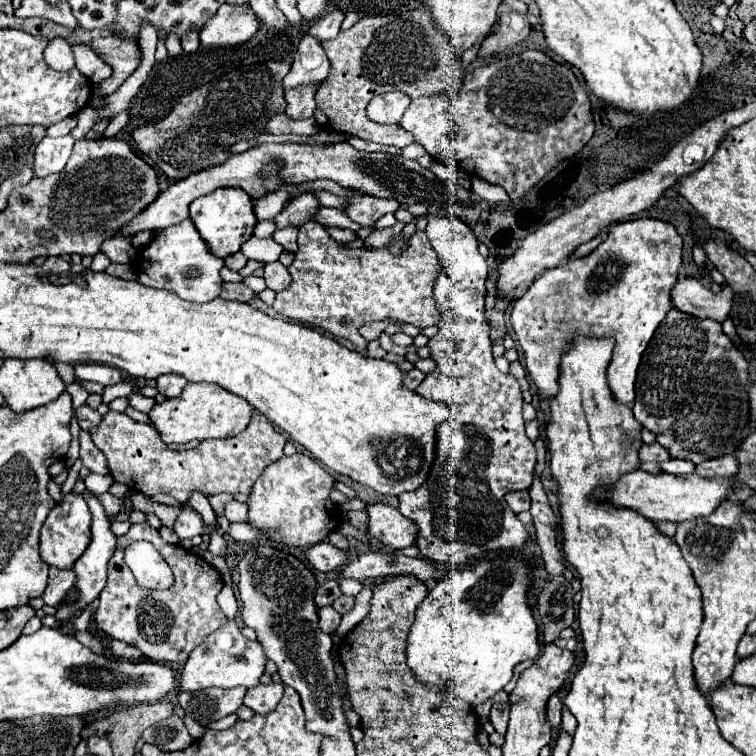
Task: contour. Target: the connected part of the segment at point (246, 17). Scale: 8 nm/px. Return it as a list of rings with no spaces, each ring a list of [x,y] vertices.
[[[223,4],[201,30],[201,46],[235,46],[247,42],[261,22],[249,4]]]

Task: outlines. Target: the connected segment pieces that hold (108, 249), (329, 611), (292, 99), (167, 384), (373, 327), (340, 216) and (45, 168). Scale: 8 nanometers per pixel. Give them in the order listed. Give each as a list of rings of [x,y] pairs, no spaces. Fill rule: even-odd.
[[[109,238],[107,242],[103,242],[101,252],[111,262],[119,262],[119,264],[133,264],[137,258],[137,252],[135,248],[131,248],[129,238]]]
[[[325,606],[325,608],[319,608],[317,610],[319,614],[319,628],[323,632],[333,632],[339,628],[339,622],[341,622],[341,616],[331,608],[331,606]]]
[[[315,82],[315,86],[299,86],[299,90],[287,90],[285,100],[287,100],[287,114],[295,120],[301,118],[311,118],[315,112],[315,90],[321,84]]]
[[[165,374],[157,378],[157,390],[167,396],[167,398],[175,398],[181,394],[181,390],[185,388],[187,380],[183,376],[175,376],[175,374]]]
[[[389,320],[367,322],[367,324],[363,324],[363,326],[359,328],[359,332],[361,332],[361,336],[363,336],[367,342],[371,342],[371,340],[377,340],[377,338],[379,338],[379,334],[385,330],[385,326],[389,326]]]
[[[321,208],[315,214],[315,220],[321,222],[323,226],[337,226],[337,228],[349,228],[349,230],[361,228],[357,222],[351,222],[351,218],[347,218],[347,214],[343,214],[343,210],[335,210],[335,208]]]
[[[71,136],[61,138],[43,138],[35,150],[33,174],[35,176],[49,176],[53,172],[61,172],[71,156],[75,140]]]

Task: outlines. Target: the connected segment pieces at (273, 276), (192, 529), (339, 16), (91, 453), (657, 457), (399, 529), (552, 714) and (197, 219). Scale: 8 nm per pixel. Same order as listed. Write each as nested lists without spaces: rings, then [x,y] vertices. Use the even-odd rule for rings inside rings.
[[[281,262],[265,264],[265,282],[267,282],[267,288],[271,288],[273,292],[281,292],[291,284],[289,270]]]
[[[185,506],[179,514],[173,530],[179,538],[193,538],[193,536],[205,532],[205,524],[203,524],[203,518],[197,510],[193,510],[191,506]]]
[[[331,10],[327,14],[323,14],[311,28],[309,28],[309,34],[319,38],[321,42],[325,40],[331,40],[333,36],[339,34],[339,28],[341,28],[341,22],[345,18],[345,12],[343,10]]]
[[[85,430],[79,432],[79,458],[81,458],[81,464],[83,464],[85,468],[89,468],[91,472],[109,474],[107,464],[105,464],[105,456],[103,456],[101,450],[93,444],[89,432],[85,432]]]
[[[653,442],[653,444],[643,444],[641,448],[639,448],[639,460],[651,460],[651,462],[665,462],[665,460],[669,460],[669,454],[667,454],[667,450],[665,448],[661,448],[657,442]]]
[[[371,504],[367,506],[369,532],[393,550],[407,548],[415,544],[415,524],[405,518],[397,508],[389,504]]]
[[[553,694],[547,704],[547,718],[555,730],[561,726],[561,708],[563,708],[563,702],[561,702],[559,694]]]
[[[239,188],[215,190],[213,194],[193,200],[191,202],[191,220],[195,228],[199,230],[199,234],[203,236],[203,240],[207,242],[209,250],[219,258],[227,258],[239,252],[241,244],[253,236],[253,226],[257,224],[257,216],[253,214],[251,196],[247,196]]]

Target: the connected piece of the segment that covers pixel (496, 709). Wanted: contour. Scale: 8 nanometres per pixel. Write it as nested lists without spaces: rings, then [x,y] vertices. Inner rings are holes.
[[[493,704],[489,718],[491,718],[491,724],[493,724],[495,732],[499,732],[499,734],[507,732],[507,722],[509,722],[507,714],[509,714],[509,706],[507,704]]]

